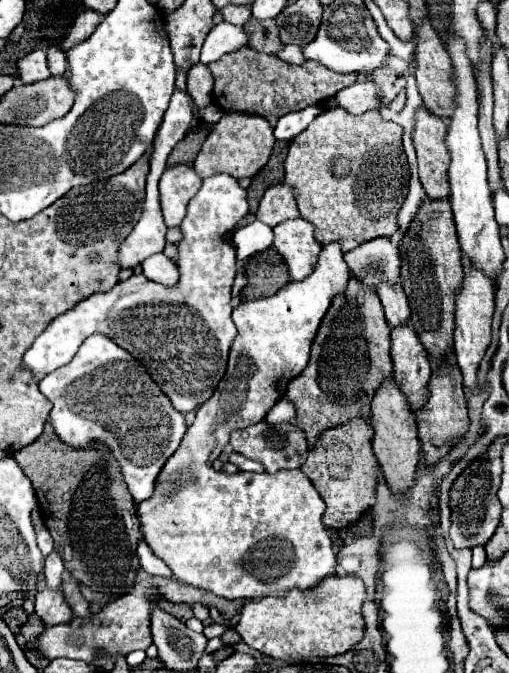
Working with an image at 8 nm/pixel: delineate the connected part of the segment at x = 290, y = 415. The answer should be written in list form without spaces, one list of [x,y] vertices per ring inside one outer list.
[[[286,395],[270,409],[270,413],[268,413],[266,419],[268,419],[270,423],[280,423],[280,421],[290,421],[290,423],[294,423],[294,407],[292,407],[292,403],[288,403]]]

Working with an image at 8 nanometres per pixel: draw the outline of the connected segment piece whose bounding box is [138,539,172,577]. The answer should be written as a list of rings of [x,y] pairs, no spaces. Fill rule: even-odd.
[[[140,539],[138,543],[138,557],[140,557],[140,565],[150,573],[150,575],[160,575],[160,577],[172,577],[170,569],[164,565],[164,561],[158,555],[152,555],[152,549],[148,547],[148,543],[144,539]]]

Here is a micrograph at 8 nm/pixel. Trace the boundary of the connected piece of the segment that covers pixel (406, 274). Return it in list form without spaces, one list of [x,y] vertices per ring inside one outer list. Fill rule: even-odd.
[[[424,199],[408,231],[398,243],[400,277],[412,309],[410,325],[416,329],[422,345],[434,359],[442,359],[452,345],[452,315],[456,287],[460,287],[462,249],[458,245],[456,225],[448,199]]]

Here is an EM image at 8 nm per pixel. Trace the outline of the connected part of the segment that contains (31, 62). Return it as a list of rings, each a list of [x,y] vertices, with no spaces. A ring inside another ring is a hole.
[[[36,49],[30,55],[22,57],[18,61],[18,69],[20,69],[22,83],[36,83],[36,81],[48,79],[50,77],[50,69],[48,69],[46,51],[44,49]]]

